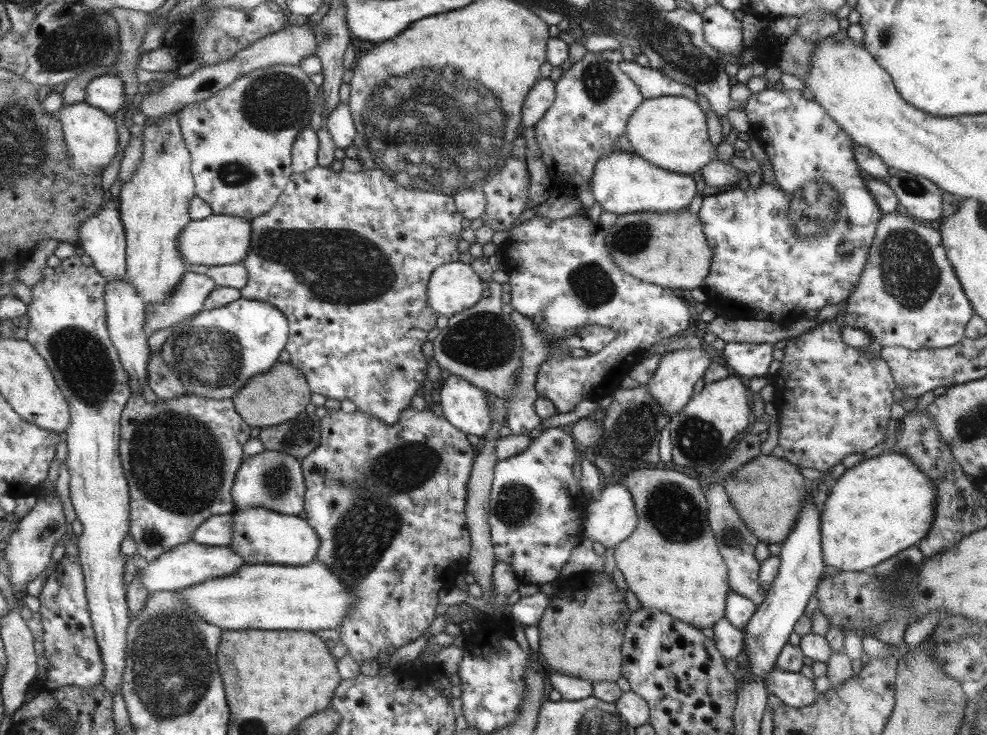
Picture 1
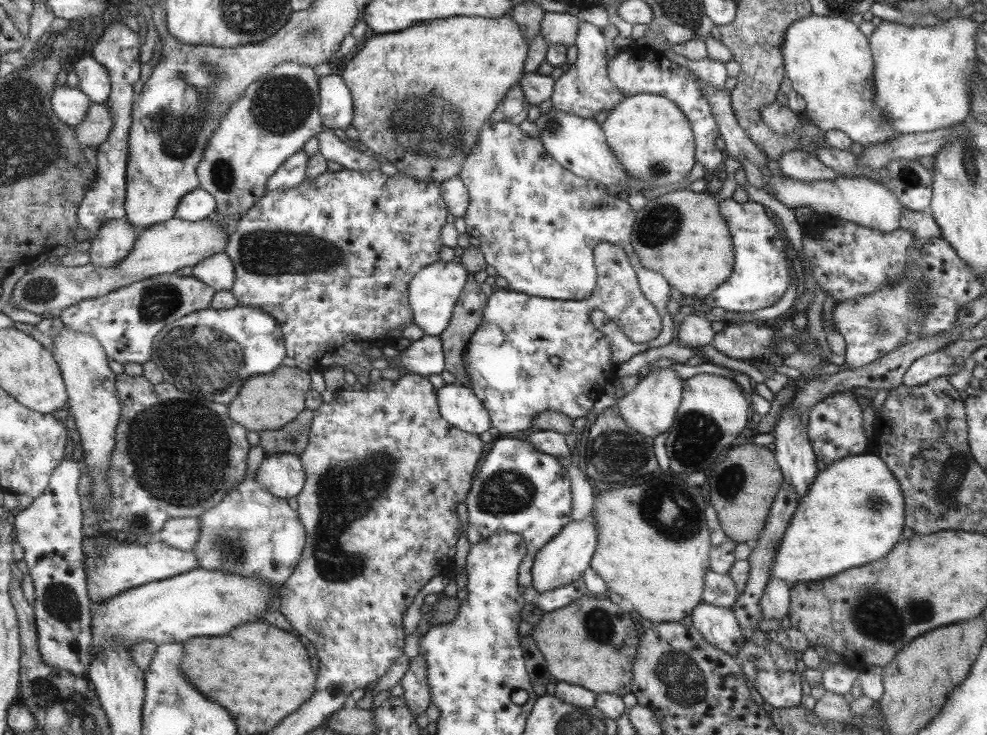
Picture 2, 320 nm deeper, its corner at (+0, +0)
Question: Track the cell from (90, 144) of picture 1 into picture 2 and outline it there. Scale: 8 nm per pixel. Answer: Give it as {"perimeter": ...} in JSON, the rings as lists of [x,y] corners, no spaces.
{"perimeter":[[[61,82],[56,87],[52,105],[57,116],[71,126],[80,125],[86,119],[92,102],[78,86],[71,87]]]}

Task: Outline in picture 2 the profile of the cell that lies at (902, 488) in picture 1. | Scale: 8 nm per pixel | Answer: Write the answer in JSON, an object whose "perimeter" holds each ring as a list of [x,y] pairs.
{"perimeter":[[[873,450],[844,456],[825,465],[824,470],[817,471],[805,496],[799,498],[787,528],[784,528],[774,546],[774,555],[768,566],[768,581],[776,578],[792,586],[799,582],[828,578],[848,568],[879,560],[899,540],[903,526],[904,494],[901,493],[900,482],[889,472],[888,465]]]}

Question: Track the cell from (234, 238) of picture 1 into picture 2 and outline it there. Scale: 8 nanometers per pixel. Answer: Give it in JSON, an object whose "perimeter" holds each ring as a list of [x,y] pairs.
{"perimeter":[[[173,217],[171,220],[154,224],[145,229],[131,250],[130,255],[119,264],[109,268],[97,267],[89,262],[76,267],[57,266],[47,262],[31,265],[28,271],[15,284],[12,290],[12,302],[15,308],[28,310],[41,316],[53,310],[75,306],[84,300],[99,298],[111,294],[120,288],[153,278],[157,275],[173,274],[185,266],[194,267],[202,260],[219,254],[226,249],[231,232],[226,232],[220,224],[205,219],[189,222]]]}

